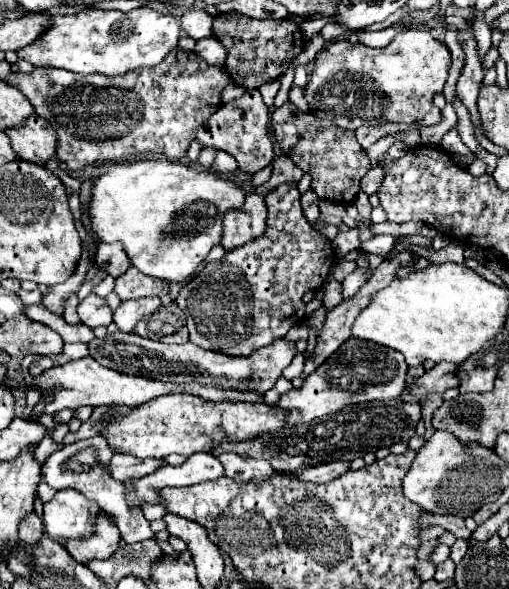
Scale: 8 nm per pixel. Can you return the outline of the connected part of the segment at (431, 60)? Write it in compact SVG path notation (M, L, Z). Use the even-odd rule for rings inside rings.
M424 29L404 31L382 49L374 49L362 43L334 41L316 55L314 71L310 75L308 85L304 87L304 97L318 119L330 119L334 125L340 125L350 131L356 131L362 125L376 123L416 123L422 121L424 115L432 109L434 95L442 93L450 61L452 59L446 43L434 39Z

